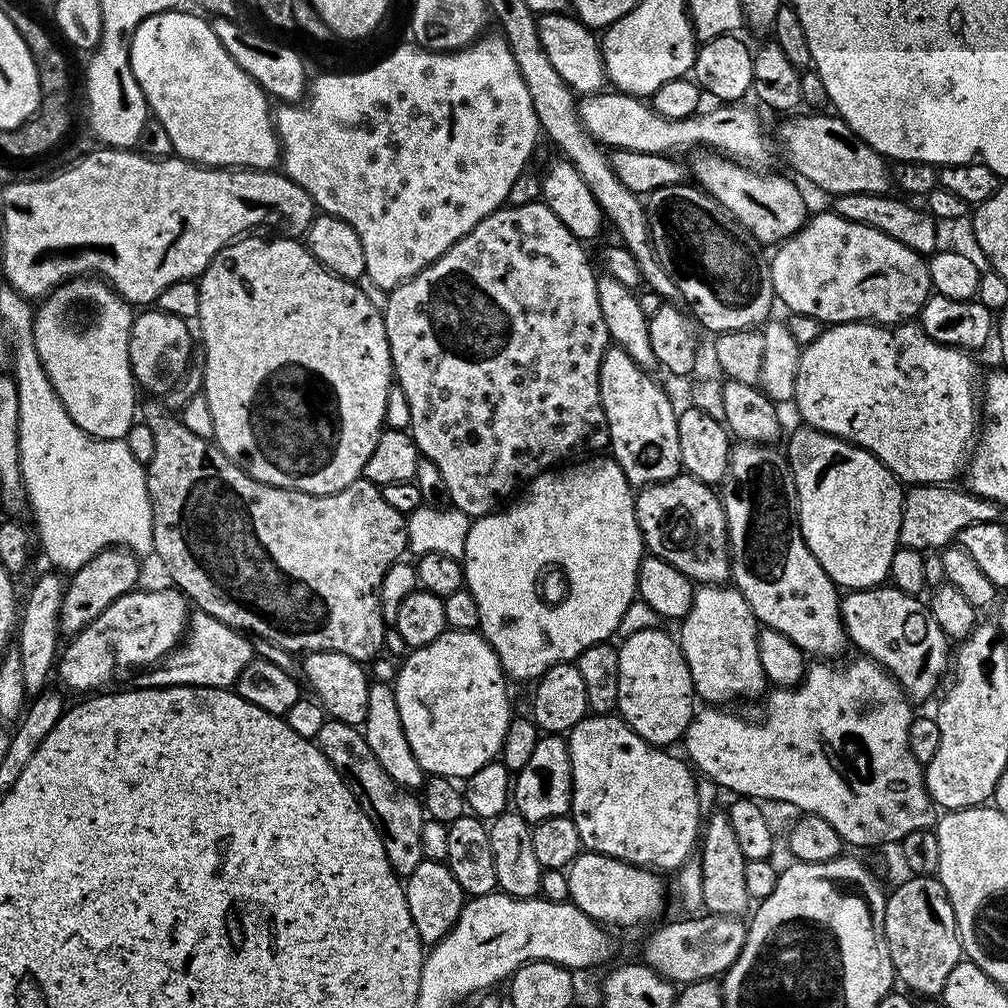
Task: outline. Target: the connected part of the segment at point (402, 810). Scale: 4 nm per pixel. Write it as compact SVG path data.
M325 719L322 730L318 730L315 744L322 754L338 770L338 774L346 782L346 786L354 794L358 806L370 818L374 830L382 838L382 846L386 850L386 858L390 866L401 878L414 874L414 870L424 859L422 854L422 826L426 819L423 803L416 800L409 789L398 786L382 766L374 758L370 746L366 746L366 738L359 727L344 724L340 720Z

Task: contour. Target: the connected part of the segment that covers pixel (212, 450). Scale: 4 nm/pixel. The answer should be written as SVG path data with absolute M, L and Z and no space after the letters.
M163 403L143 405L143 423L154 430L154 458L146 466L148 478L148 493L152 507L152 521L154 522L154 546L152 551L166 562L170 570L173 585L187 597L199 611L218 618L226 626L235 628L237 632L247 634L256 640L265 640L274 646L282 646L282 650L293 654L307 654L310 652L337 652L346 654L350 658L361 662L369 662L380 652L384 644L386 625L380 609L380 587L382 578L386 578L386 570L401 559L400 556L409 551L405 513L394 510L394 506L386 503L380 493L381 485L371 484L366 479L355 480L350 486L338 490L334 494L315 496L305 492L295 492L289 488L275 488L269 484L258 482L250 474L241 470L234 461L226 458L222 450L217 448L212 440L198 438L191 430L180 423L179 415L173 414Z

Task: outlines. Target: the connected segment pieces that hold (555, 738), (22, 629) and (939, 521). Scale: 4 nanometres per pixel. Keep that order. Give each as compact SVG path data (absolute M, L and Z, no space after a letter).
M560 734L541 735L534 754L514 776L514 808L529 825L546 818L567 816L572 811L572 767L568 741Z
M47 570L32 584L28 597L23 597L18 612L18 627L14 632L14 646L22 658L22 679L26 682L28 696L35 698L49 687L48 679L53 679L54 665L61 647L60 611L64 597L65 577L59 571Z
M914 484L905 491L904 509L902 510L902 526L900 527L900 543L903 547L913 548L919 552L943 550L951 545L966 526L977 522L997 521L1001 507L992 500L974 495L967 490L956 490L948 484Z

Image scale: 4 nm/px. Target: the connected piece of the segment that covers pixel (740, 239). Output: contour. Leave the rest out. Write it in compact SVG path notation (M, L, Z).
M685 182L682 184L675 184L674 186L662 186L658 190L647 193L643 197L644 210L646 222L650 226L650 234L654 242L654 250L658 254L658 262L662 262L663 268L666 269L666 274L670 274L670 278L674 278L674 286L678 286L678 290L682 294L684 304L690 309L691 315L704 328L709 328L712 334L719 334L721 332L737 332L743 328L756 328L763 325L769 319L772 304L774 305L774 293L772 290L772 273L769 265L759 256L757 245L754 243L751 236L745 232L744 227L735 220L733 216L725 212L724 207L712 199L707 192L701 190L699 187L693 186L691 183Z

